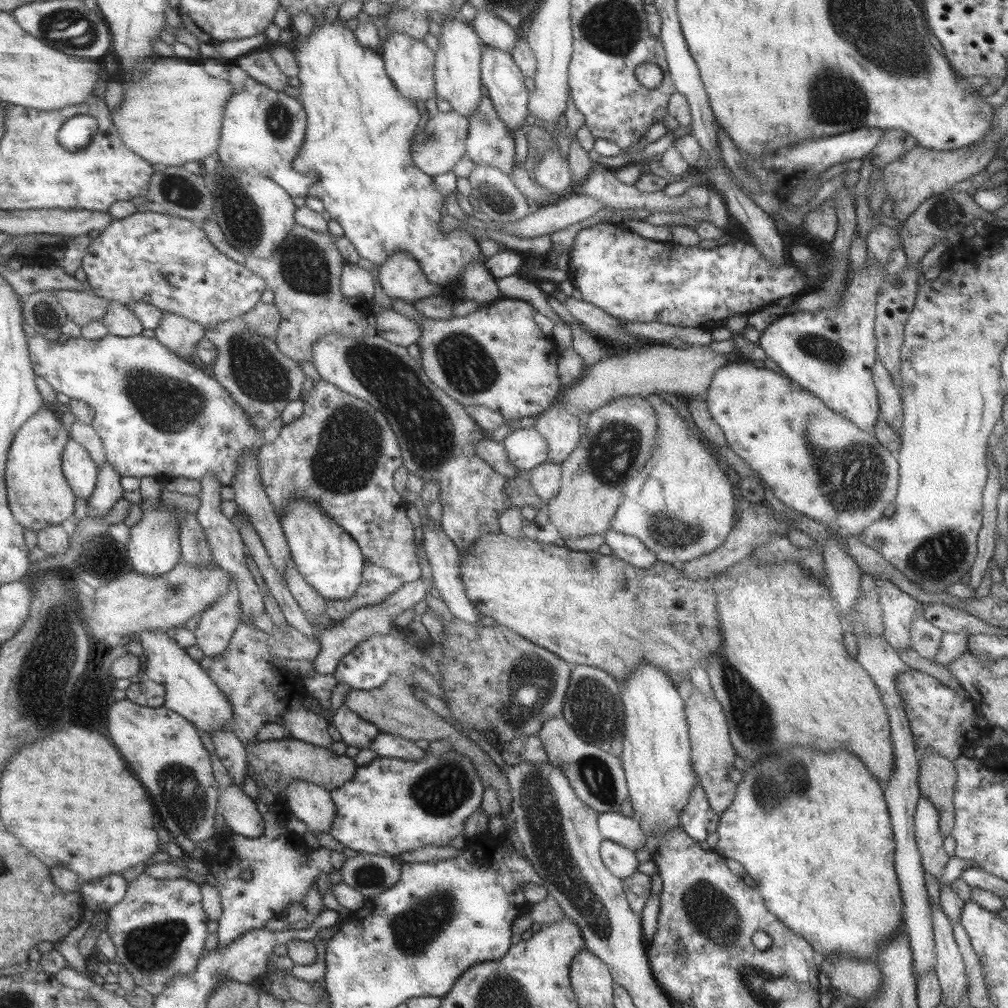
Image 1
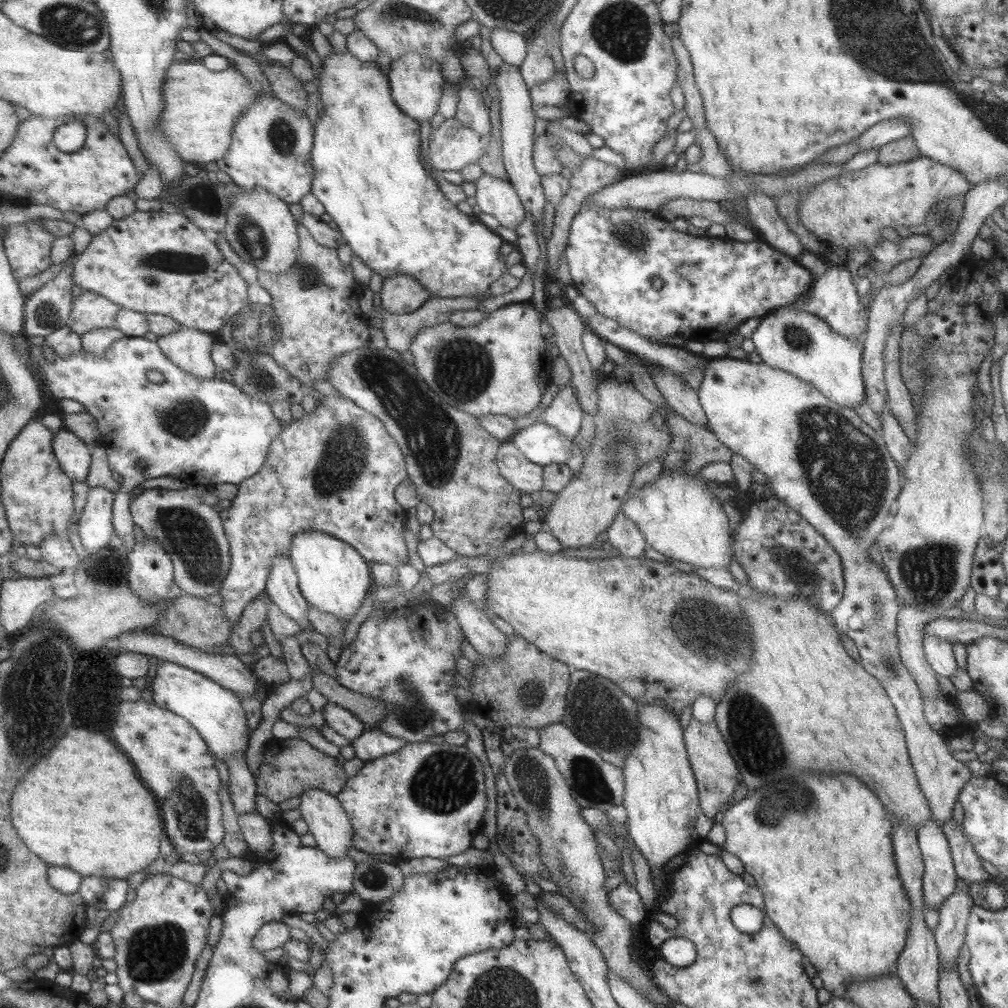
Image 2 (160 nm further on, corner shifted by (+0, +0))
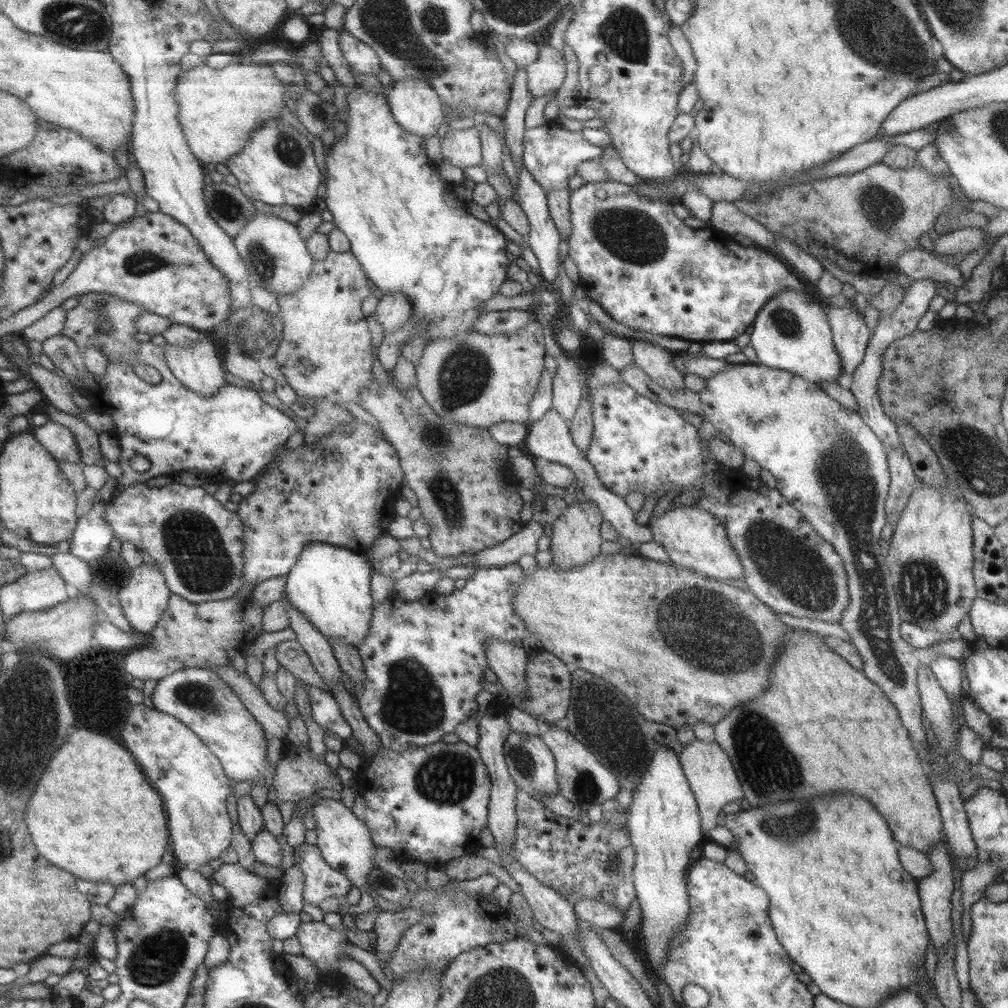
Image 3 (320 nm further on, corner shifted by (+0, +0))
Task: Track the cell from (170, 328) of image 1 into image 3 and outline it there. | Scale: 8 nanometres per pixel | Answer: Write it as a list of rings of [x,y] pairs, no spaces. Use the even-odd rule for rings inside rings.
[[[199,338],[191,347],[164,346],[164,359],[173,377],[199,396],[212,396],[226,384],[224,368],[211,340]]]

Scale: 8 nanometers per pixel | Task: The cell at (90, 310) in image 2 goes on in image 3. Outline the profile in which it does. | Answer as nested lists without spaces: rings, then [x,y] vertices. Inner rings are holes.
[[[105,291],[82,294],[78,305],[68,310],[68,320],[61,334],[75,340],[83,354],[87,349],[95,347],[105,353],[107,362],[126,362],[127,365],[131,365],[133,374],[139,379],[155,385],[162,380],[160,372],[147,364],[139,364],[138,358],[135,358],[139,342],[135,339],[138,330],[133,323],[137,322],[137,317],[141,317],[143,312],[143,306],[125,302],[124,298],[109,295]]]

